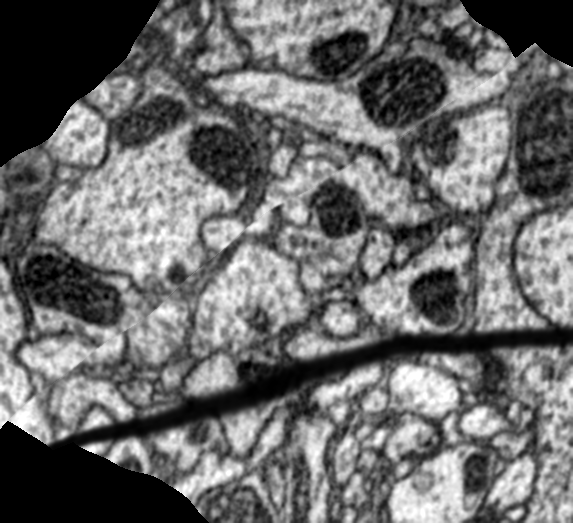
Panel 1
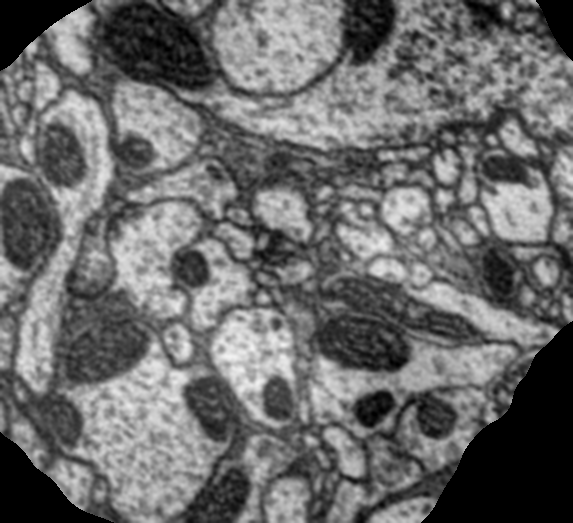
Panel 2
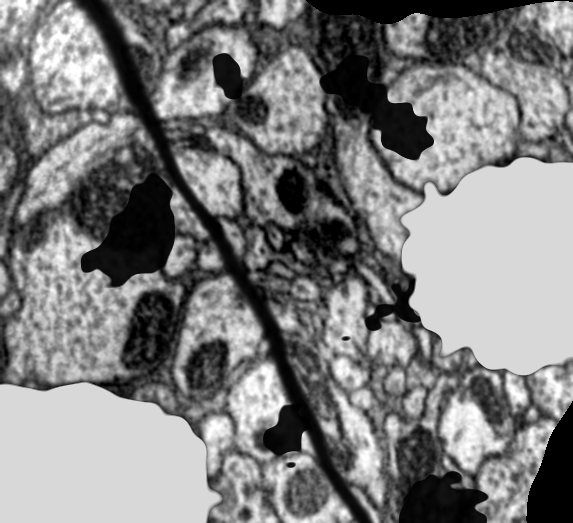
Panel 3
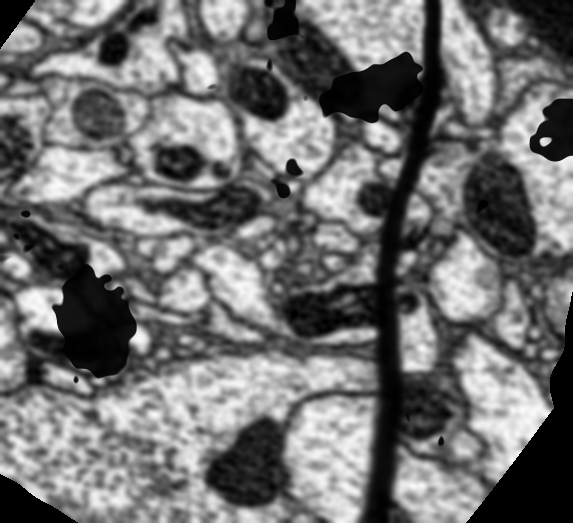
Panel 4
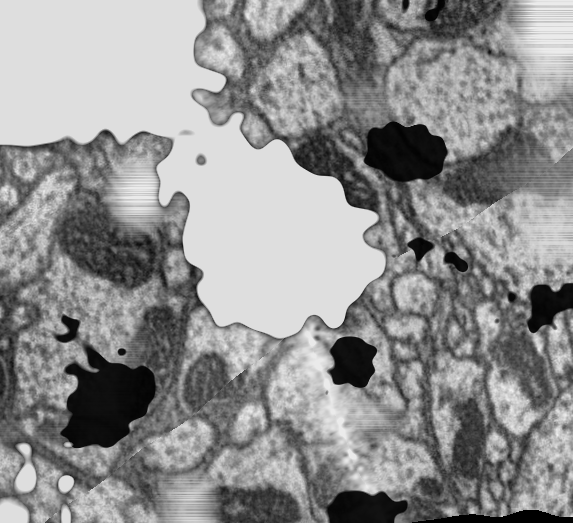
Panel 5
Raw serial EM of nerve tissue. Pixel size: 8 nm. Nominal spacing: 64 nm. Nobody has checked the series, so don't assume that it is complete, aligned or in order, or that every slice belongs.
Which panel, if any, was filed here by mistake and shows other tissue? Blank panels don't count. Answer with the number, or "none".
none

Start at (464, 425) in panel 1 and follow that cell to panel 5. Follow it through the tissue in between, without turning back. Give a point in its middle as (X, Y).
(489, 317)

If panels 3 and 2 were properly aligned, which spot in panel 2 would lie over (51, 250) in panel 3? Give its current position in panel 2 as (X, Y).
(89, 420)

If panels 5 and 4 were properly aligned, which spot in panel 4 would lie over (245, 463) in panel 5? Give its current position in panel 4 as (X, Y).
(170, 56)

